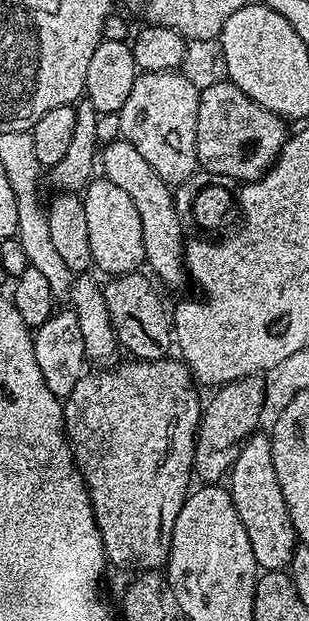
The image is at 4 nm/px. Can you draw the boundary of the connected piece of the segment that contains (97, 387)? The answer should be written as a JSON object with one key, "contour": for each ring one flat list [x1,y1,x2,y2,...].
{"contour":[[127,358,124,364,104,372,88,371,81,382,73,386,73,394,63,400,63,431,89,490,107,563,119,568,135,568,136,573,166,569,173,522,177,514,181,514,181,506,187,501,193,481,193,450,201,415,200,389,182,359,171,359]]}

